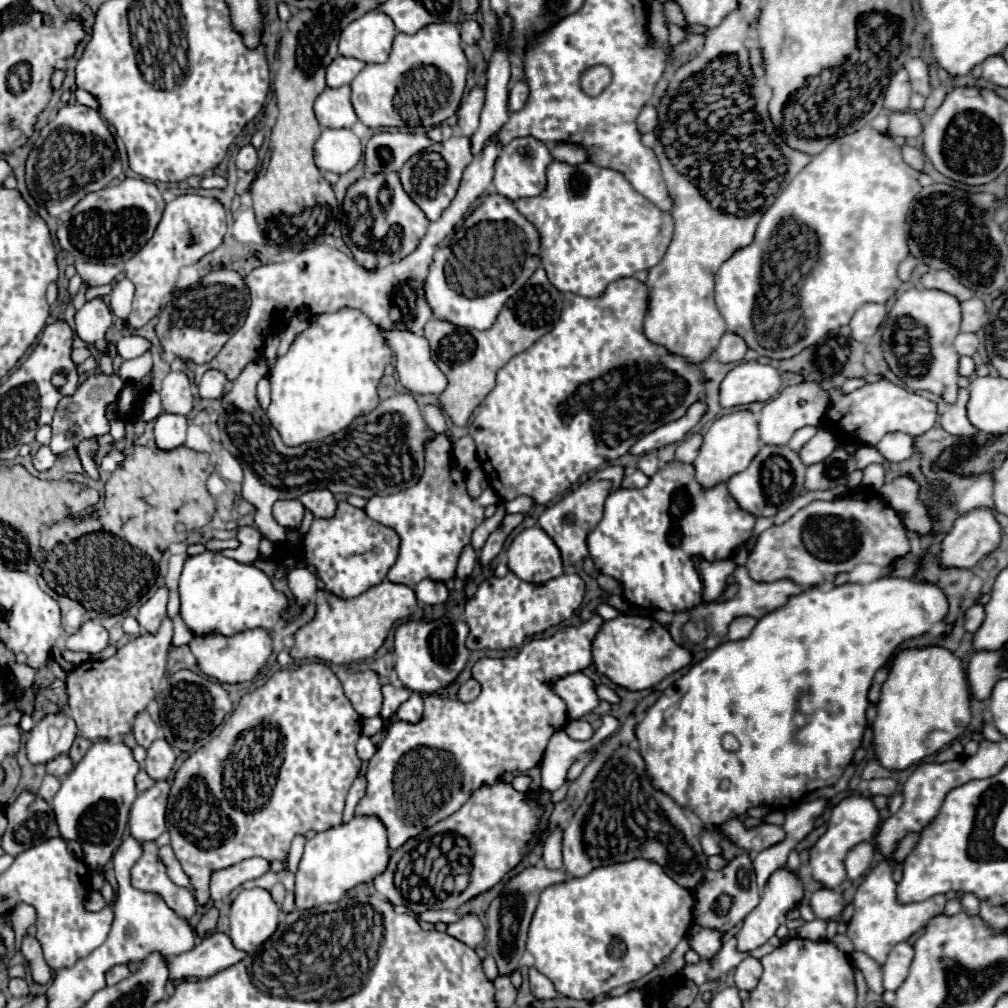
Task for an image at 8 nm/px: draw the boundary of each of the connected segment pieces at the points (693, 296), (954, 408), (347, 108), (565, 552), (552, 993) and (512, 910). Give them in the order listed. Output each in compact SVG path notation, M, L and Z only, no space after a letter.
M655 146L653 150L659 158L667 190L673 198L671 216L675 220L675 230L663 260L649 270L649 310L645 316L645 336L673 354L687 356L691 362L703 362L711 356L721 336L727 332L725 320L713 300L715 272L737 248L751 244L761 216L759 212L751 216L735 216L711 208L703 192L687 176L675 170L665 154L665 148Z
M961 388L959 394L957 394L957 400L955 404L949 404L947 410L941 414L939 422L943 426L943 430L947 430L949 434L955 434L955 436L973 436L977 430L975 426L967 420L967 412L965 412L965 404L969 400L969 390Z
M325 88L315 100L315 116L325 128L351 128L357 122L351 106L351 88Z
M607 466L603 470L599 470L591 480L587 480L585 484L581 484L575 492L565 494L557 504L549 506L541 516L539 516L539 526L547 532L547 536L551 536L551 540L557 544L559 552L561 552L561 560L563 560L563 568L569 570L575 566L575 562L583 560L589 552L587 552L587 544L585 538L587 534L601 522L603 518L603 508L605 508L605 500L609 496L609 492L621 486L623 480L623 468L621 466Z
M529 968L529 988L539 1000L549 1000L557 996L557 990L553 988L551 980L541 972L537 972L535 968Z
M529 866L523 872L519 872L517 876L513 876L511 880L505 882L503 892L491 902L489 910L487 910L487 950L489 954L493 954L497 968L501 974L511 974L511 970L519 968L519 960L525 952L525 940L527 940L527 930L529 930L529 922L531 916L537 908L537 900L539 894L553 884L565 882L567 876L563 870L547 870L545 866Z

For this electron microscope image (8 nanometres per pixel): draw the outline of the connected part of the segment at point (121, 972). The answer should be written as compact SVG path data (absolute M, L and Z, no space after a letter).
M125 964L111 968L111 972L107 972L107 986L115 986L117 982L121 982L127 976L129 976L129 968Z

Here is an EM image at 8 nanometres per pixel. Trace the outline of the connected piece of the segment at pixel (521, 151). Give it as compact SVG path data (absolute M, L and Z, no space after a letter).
M523 136L511 140L511 144L505 144L501 148L501 154L495 160L495 176L493 184L497 194L509 198L509 200L519 200L527 196L539 196L545 190L545 168L551 162L551 154L547 144L541 140L535 140L533 136Z

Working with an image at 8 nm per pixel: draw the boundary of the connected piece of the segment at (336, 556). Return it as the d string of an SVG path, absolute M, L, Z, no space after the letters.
M339 502L337 514L333 518L313 520L309 532L303 538L305 560L299 560L297 554L293 552L281 552L281 556L277 558L279 564L277 576L285 576L289 570L305 566L305 562L309 562L317 568L317 576L325 582L327 590L331 590L339 598L353 598L385 580L389 568L397 560L399 544L401 544L399 534L393 528L371 520L361 508L355 508L347 502Z

